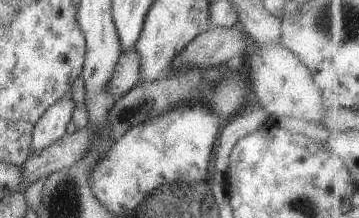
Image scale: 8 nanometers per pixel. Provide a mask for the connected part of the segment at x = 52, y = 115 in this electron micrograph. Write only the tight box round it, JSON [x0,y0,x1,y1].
[30,97,75,153]

